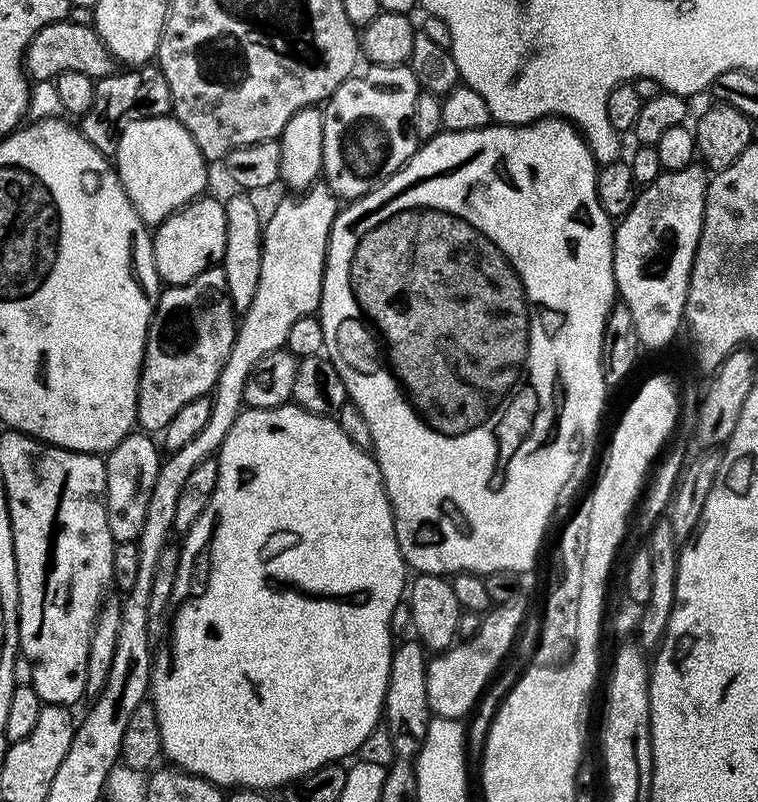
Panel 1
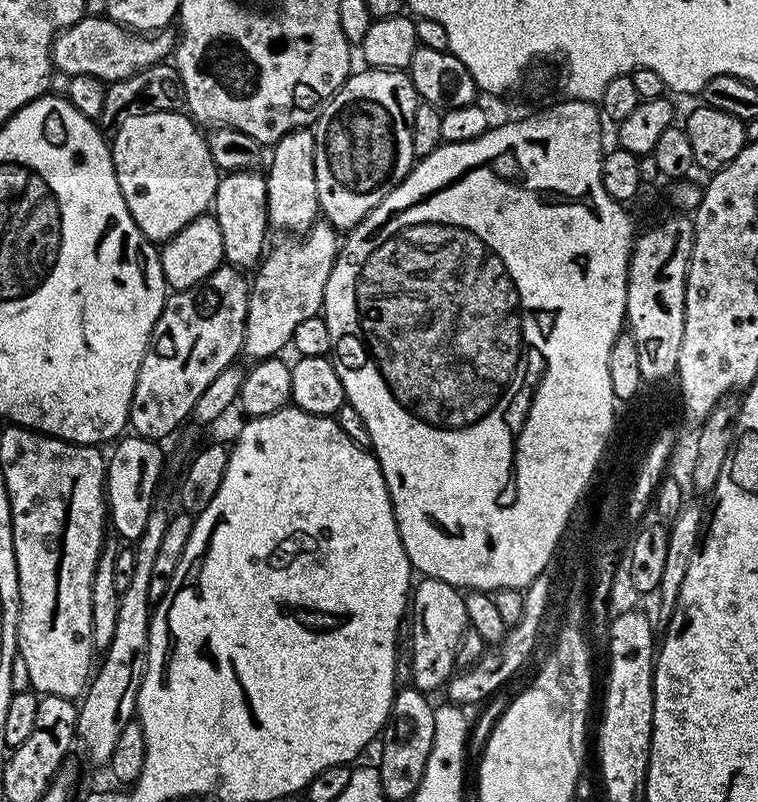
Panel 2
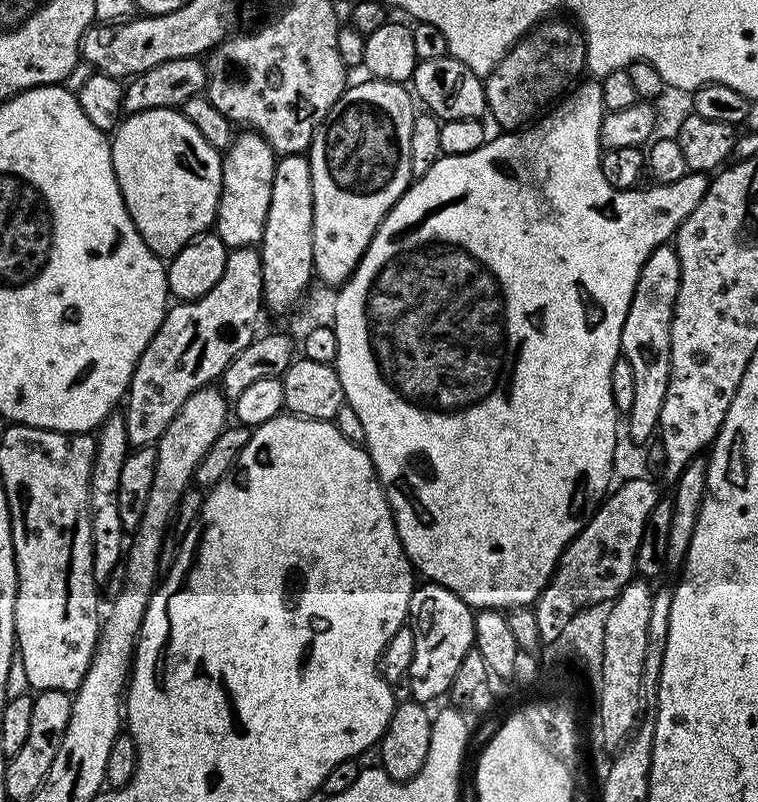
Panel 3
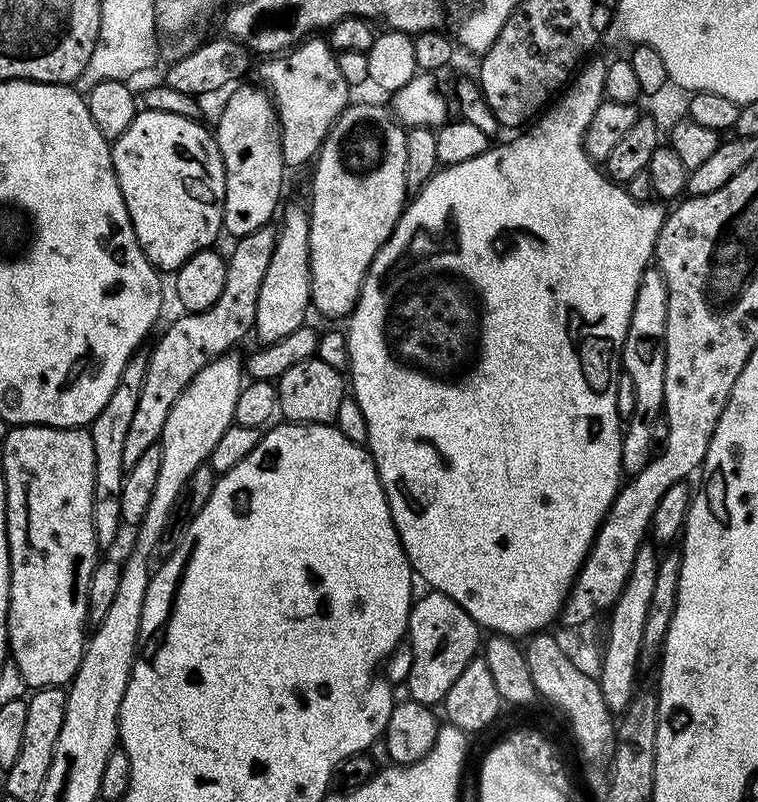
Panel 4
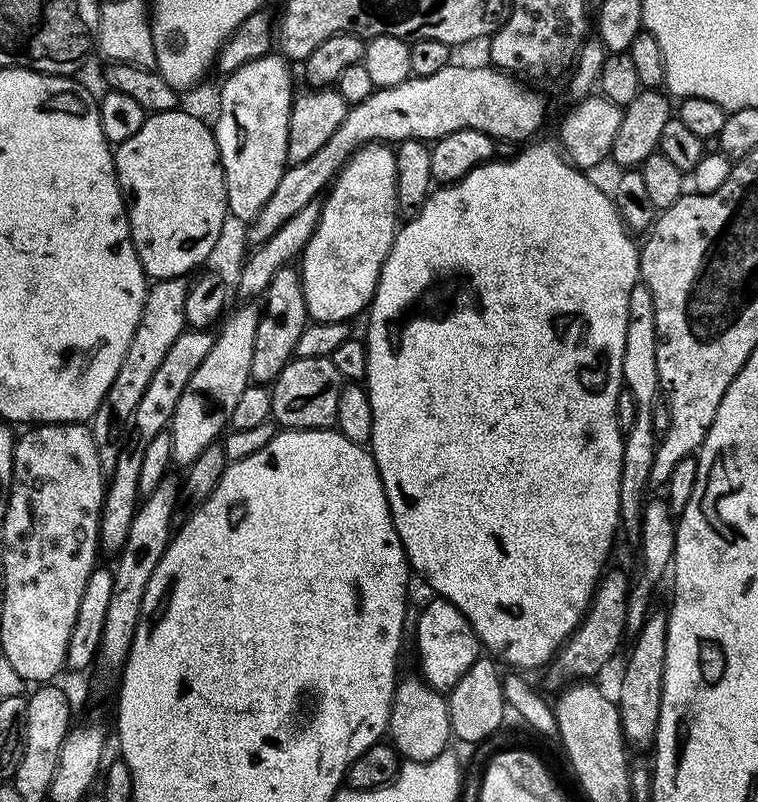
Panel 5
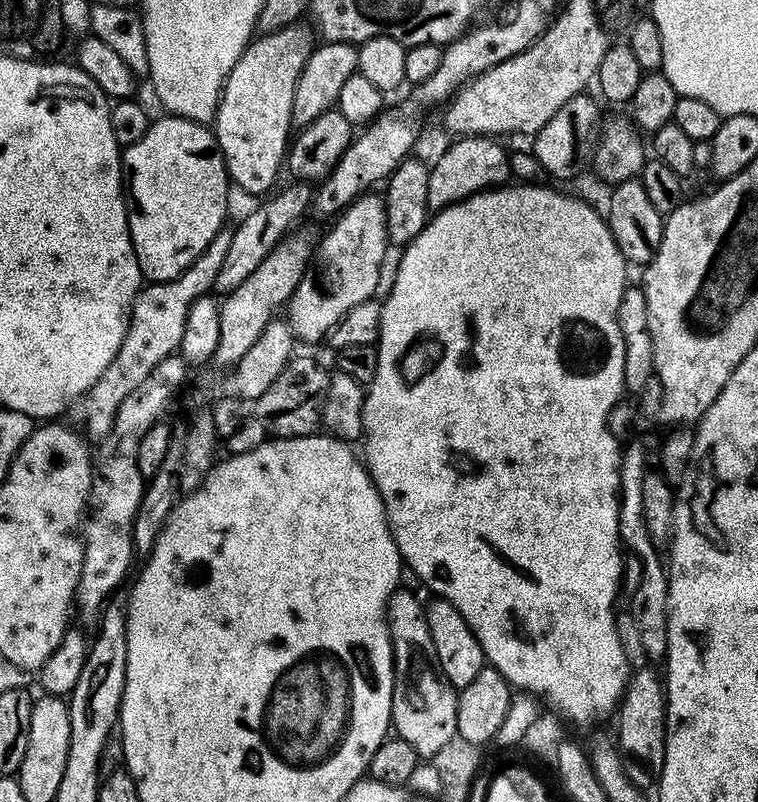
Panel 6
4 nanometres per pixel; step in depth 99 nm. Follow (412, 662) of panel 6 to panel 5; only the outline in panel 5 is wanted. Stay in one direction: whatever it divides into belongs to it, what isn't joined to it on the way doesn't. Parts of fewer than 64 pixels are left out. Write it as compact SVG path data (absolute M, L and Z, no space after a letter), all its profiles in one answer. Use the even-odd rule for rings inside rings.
M419 675L412 676L409 680L401 679L392 694L392 712L388 716L387 735L392 747L405 761L413 764L430 762L445 755L453 739L447 699L433 690Z

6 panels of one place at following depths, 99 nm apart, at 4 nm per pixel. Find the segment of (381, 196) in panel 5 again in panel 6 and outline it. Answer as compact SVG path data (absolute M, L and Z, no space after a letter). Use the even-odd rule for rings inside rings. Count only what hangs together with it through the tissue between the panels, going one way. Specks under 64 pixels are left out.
M379 195L357 197L335 217L332 229L315 245L314 255L298 282L292 299L286 305L286 319L297 341L316 344L325 339L328 331L354 306L373 299L380 284L380 267L384 251L390 248L386 234L384 201Z

